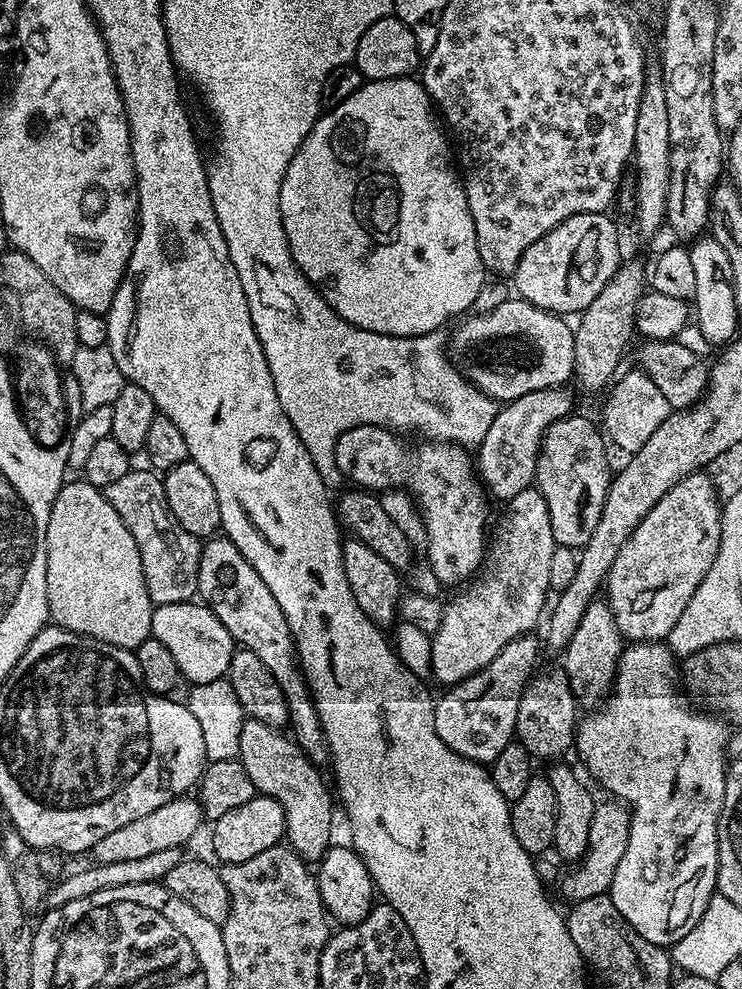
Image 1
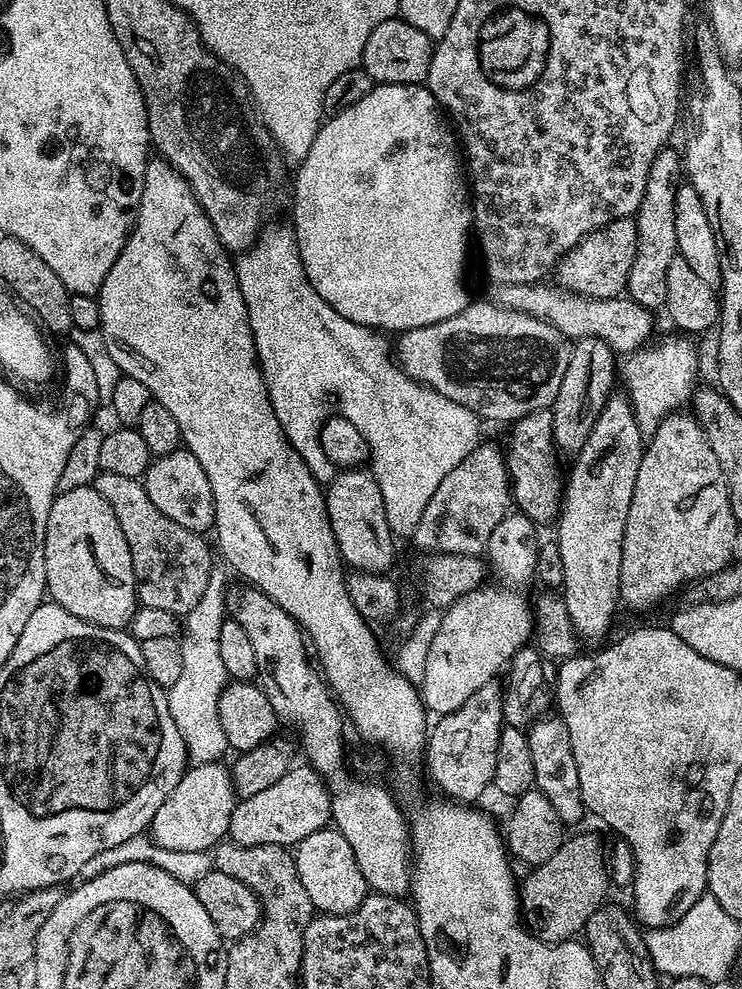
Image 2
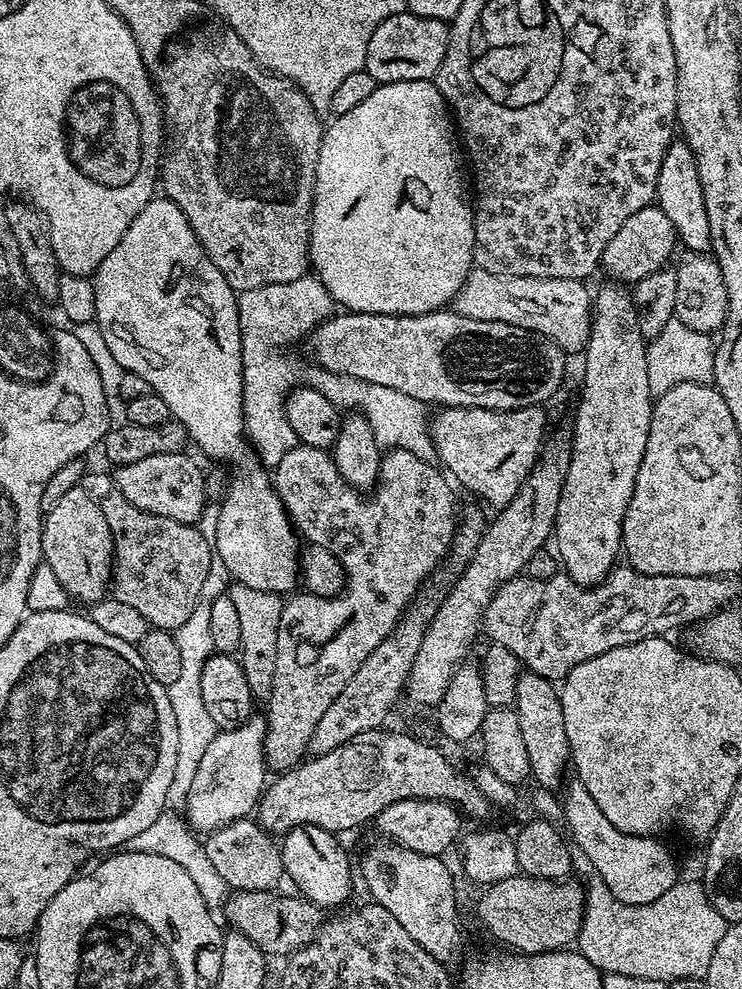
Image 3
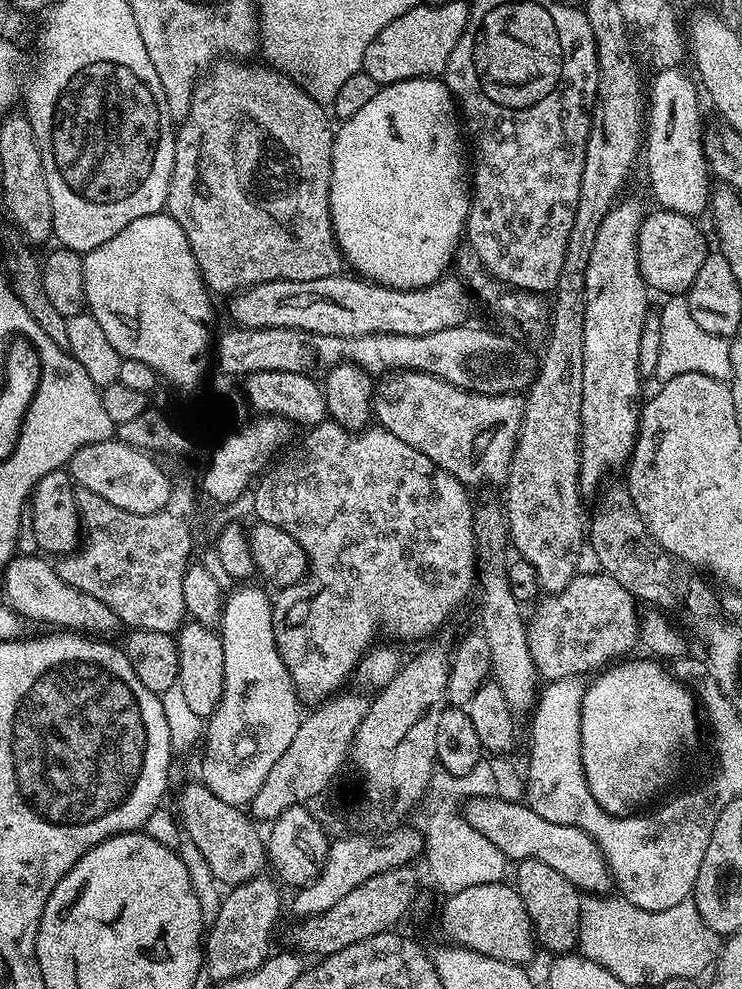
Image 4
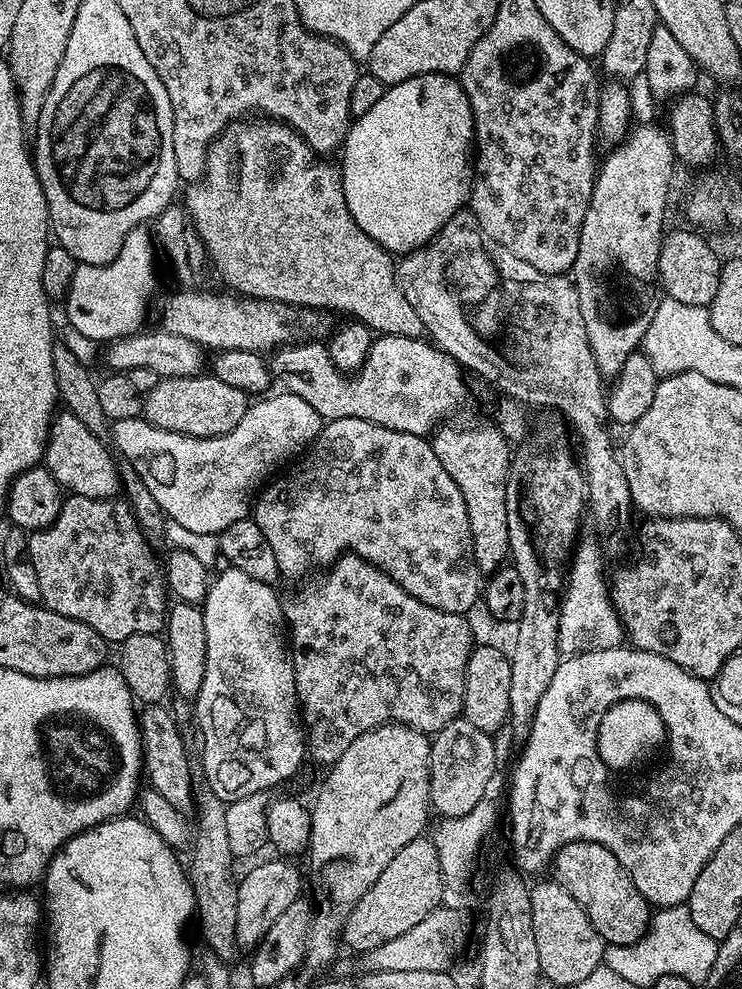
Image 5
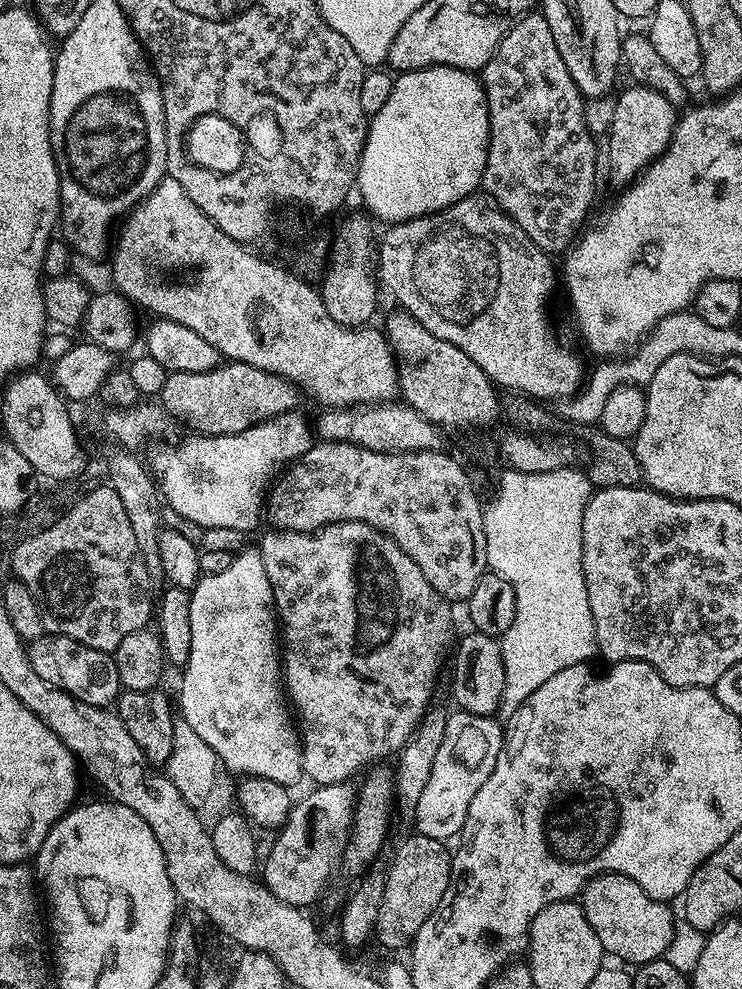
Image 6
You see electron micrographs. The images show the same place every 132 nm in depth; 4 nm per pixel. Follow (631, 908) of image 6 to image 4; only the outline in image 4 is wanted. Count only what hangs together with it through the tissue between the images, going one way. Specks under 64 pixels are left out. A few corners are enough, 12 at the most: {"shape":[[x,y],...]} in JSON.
{"shape":[[474,797],[462,813],[508,862],[537,860],[584,894],[612,873],[582,829],[527,803]]}

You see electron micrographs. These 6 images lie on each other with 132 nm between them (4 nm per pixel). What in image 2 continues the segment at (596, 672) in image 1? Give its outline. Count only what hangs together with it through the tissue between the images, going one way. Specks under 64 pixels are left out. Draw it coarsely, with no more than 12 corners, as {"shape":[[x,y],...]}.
{"shape":[[608,397],[567,473],[554,540],[581,641],[622,604],[642,433]]}

